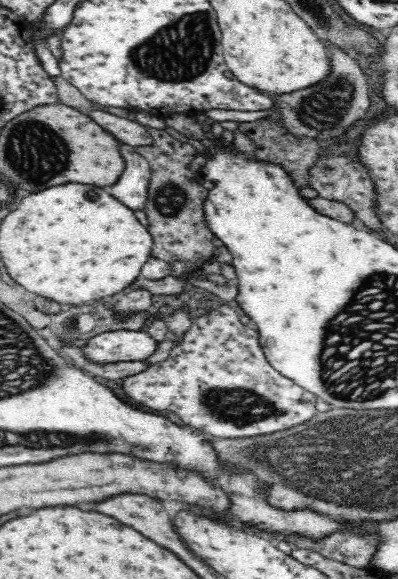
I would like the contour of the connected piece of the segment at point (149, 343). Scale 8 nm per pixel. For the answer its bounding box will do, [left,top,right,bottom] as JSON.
[83,331,157,365]

